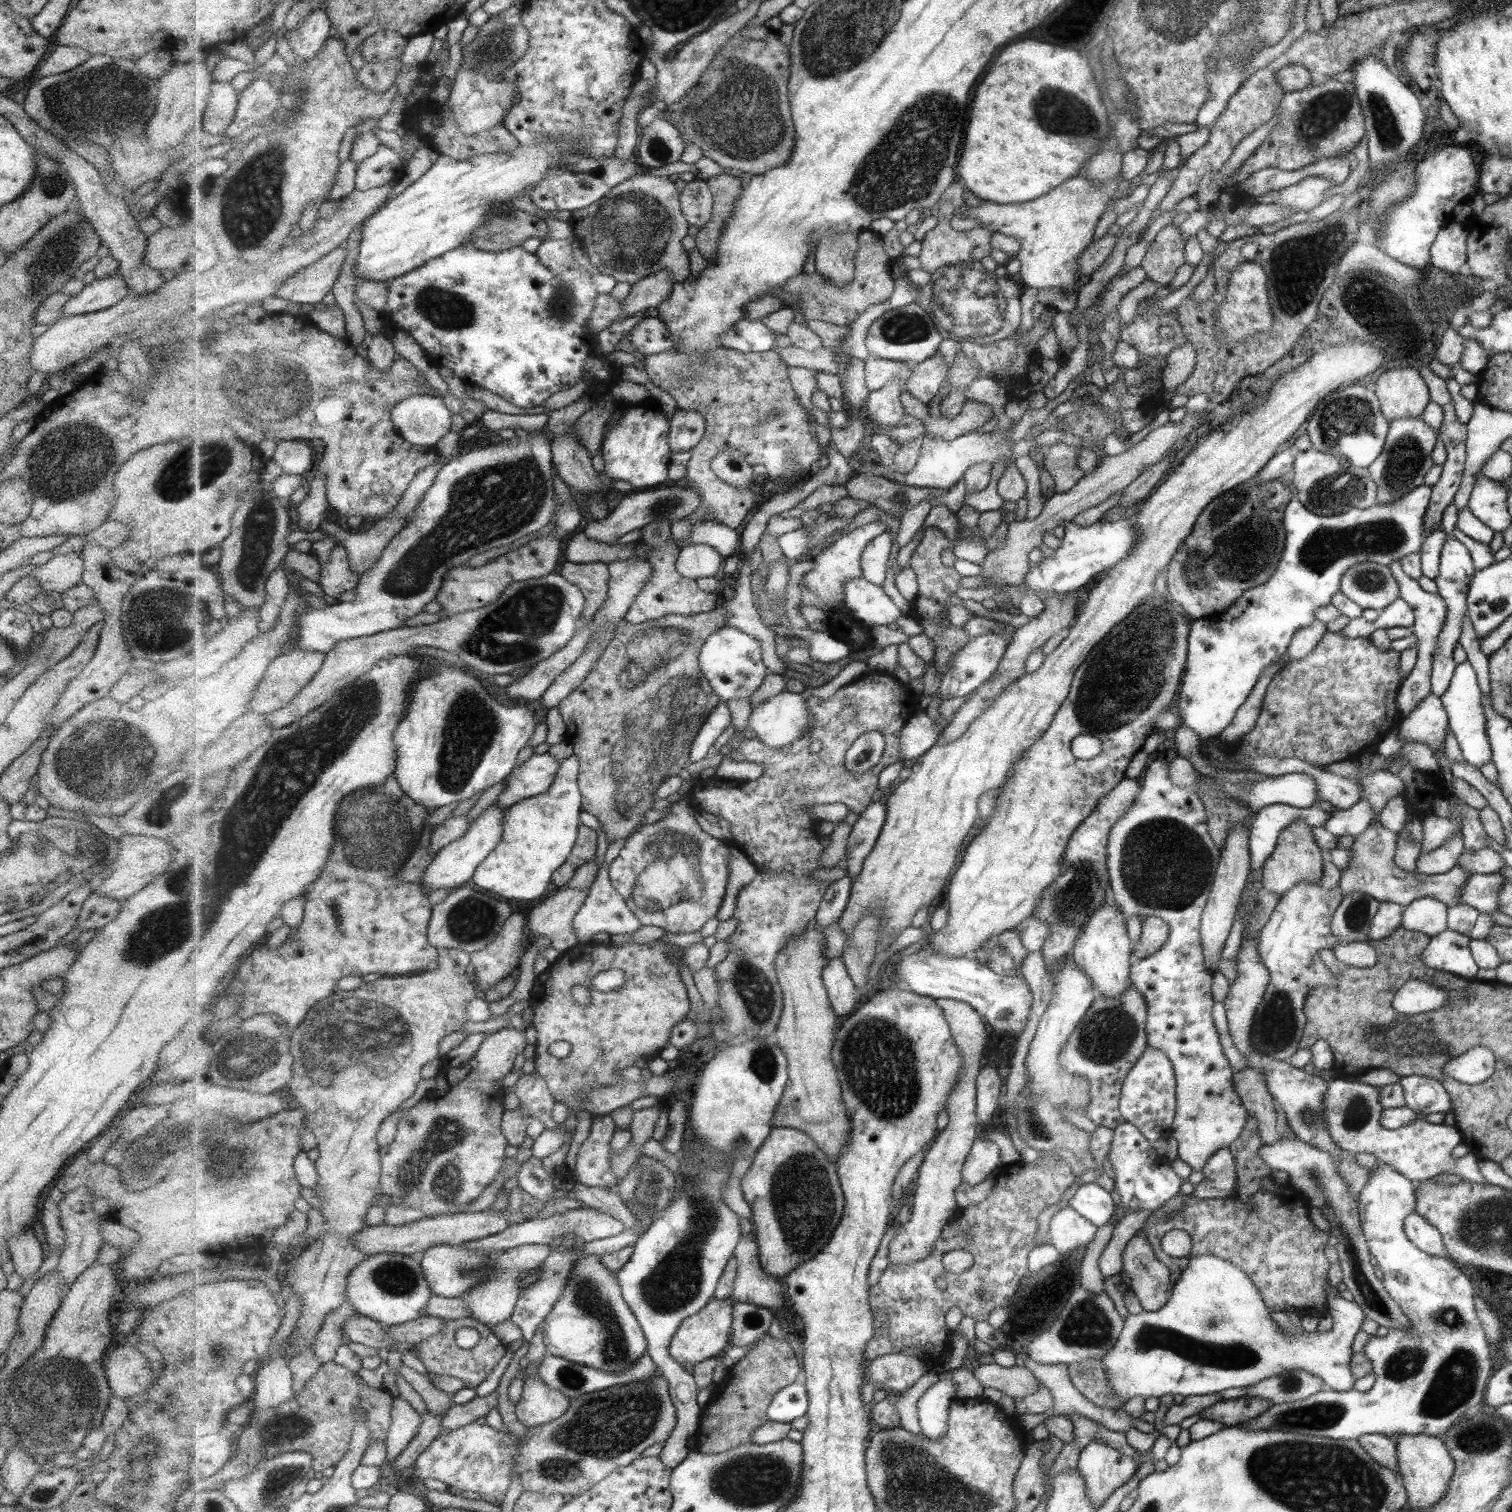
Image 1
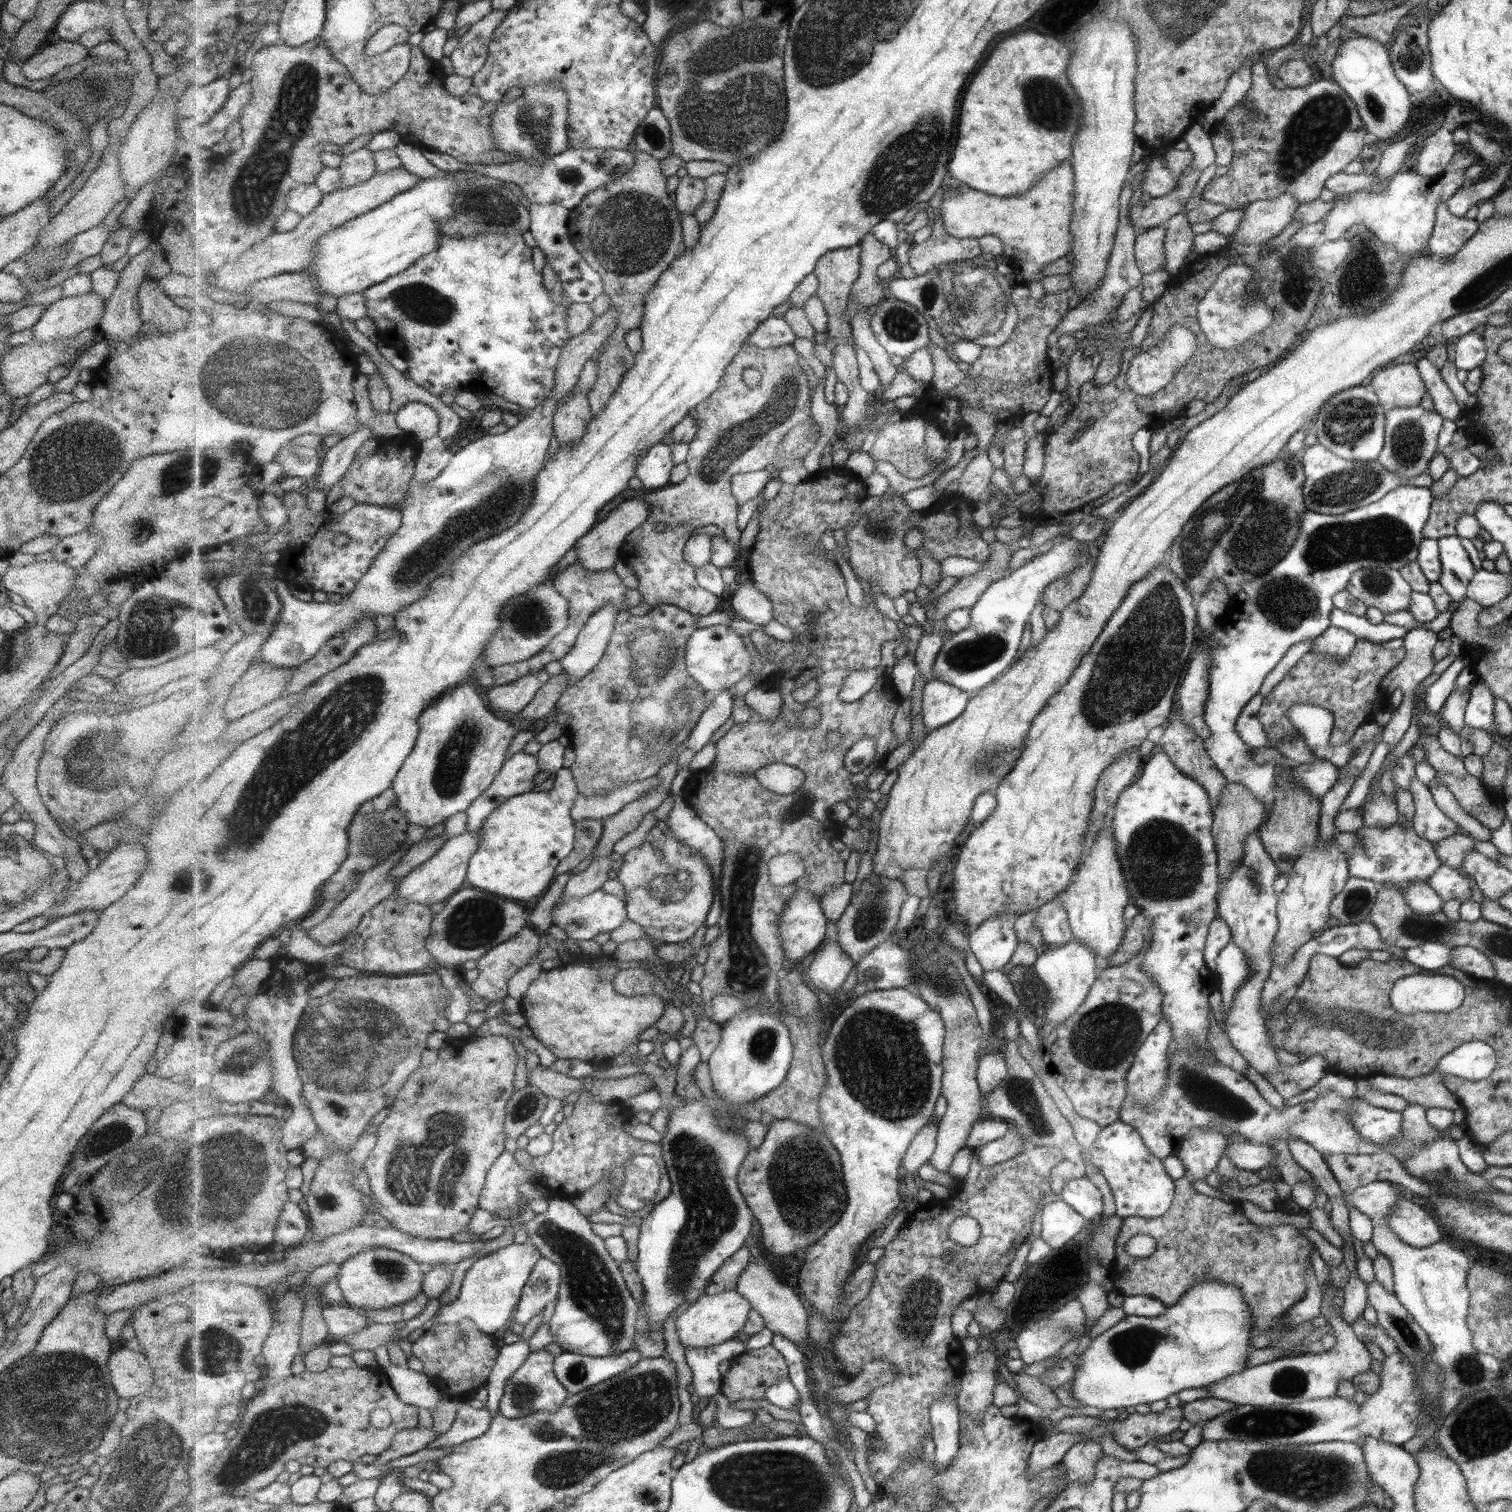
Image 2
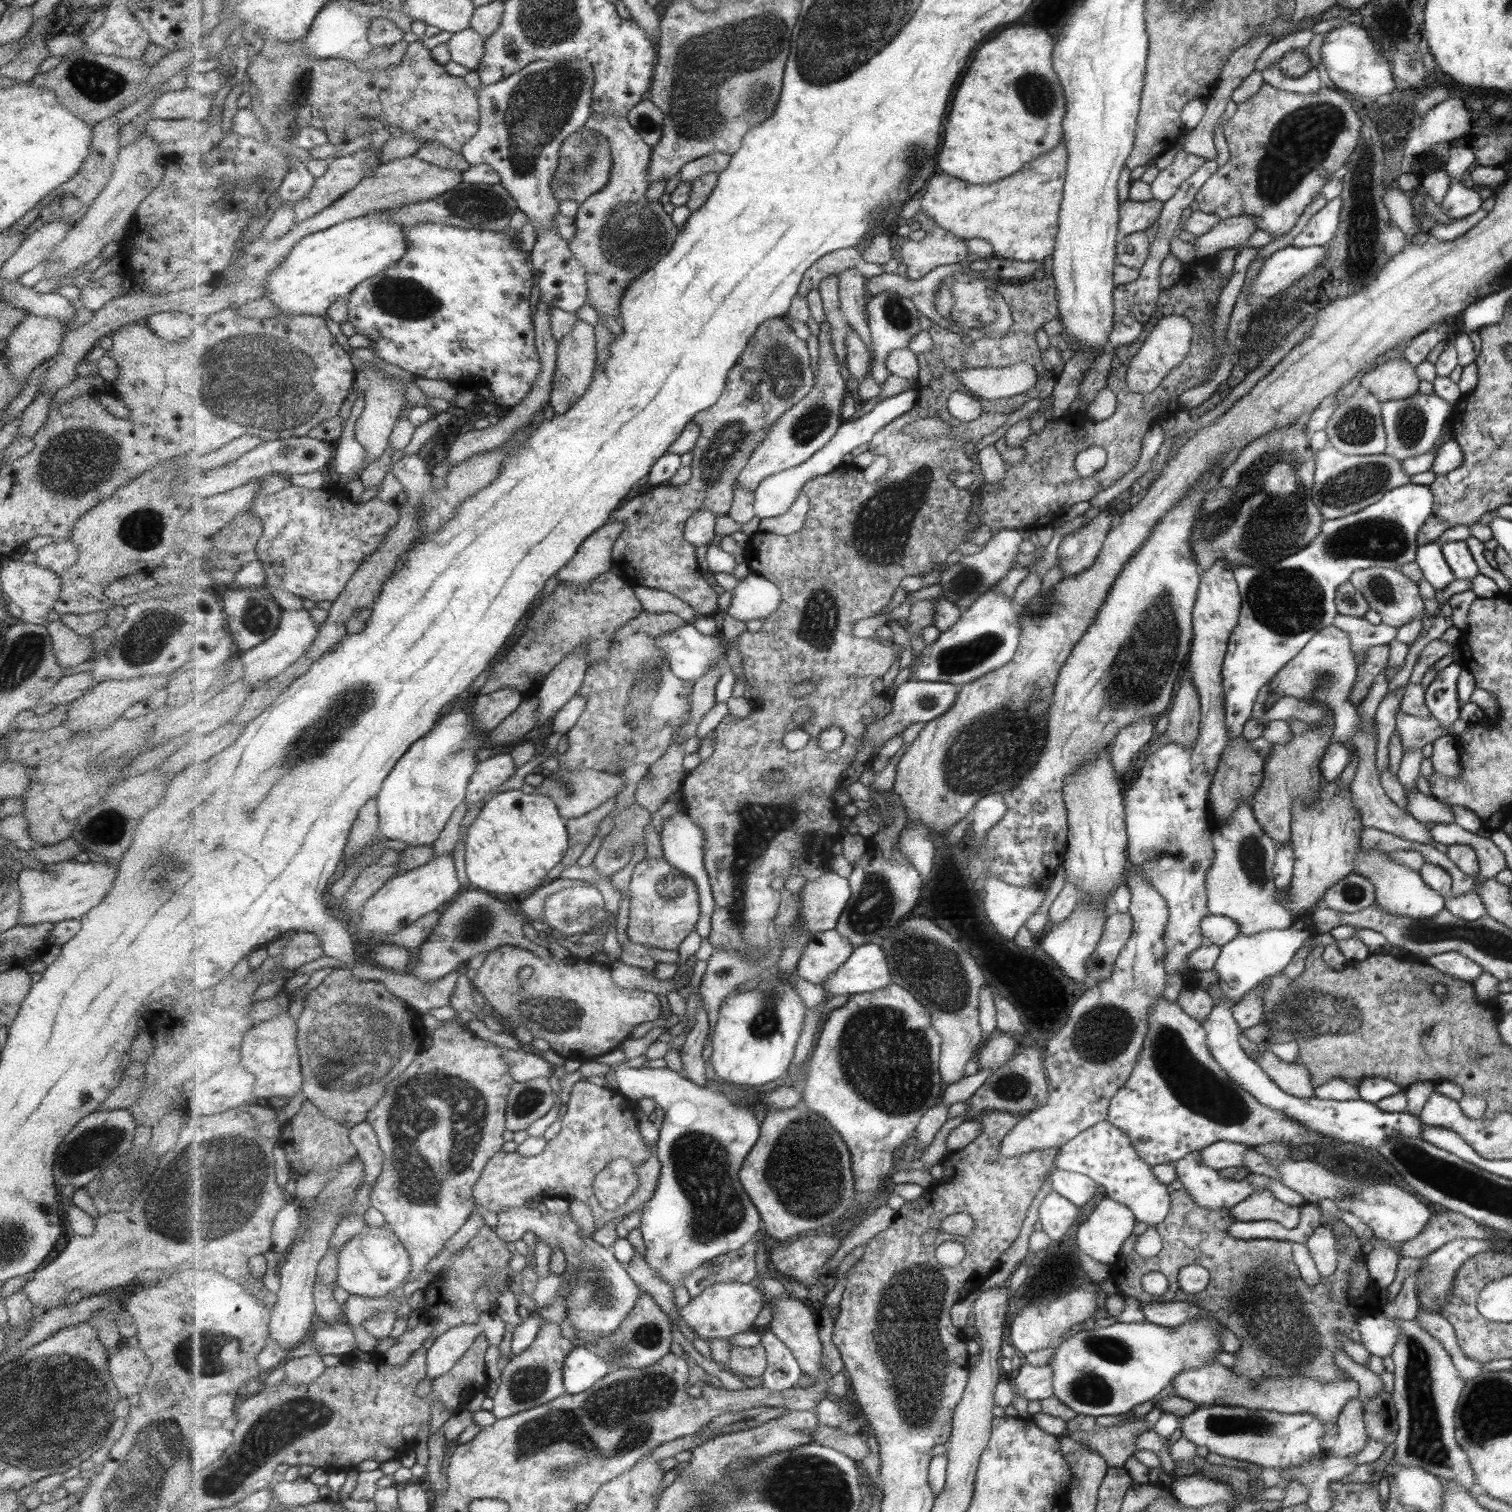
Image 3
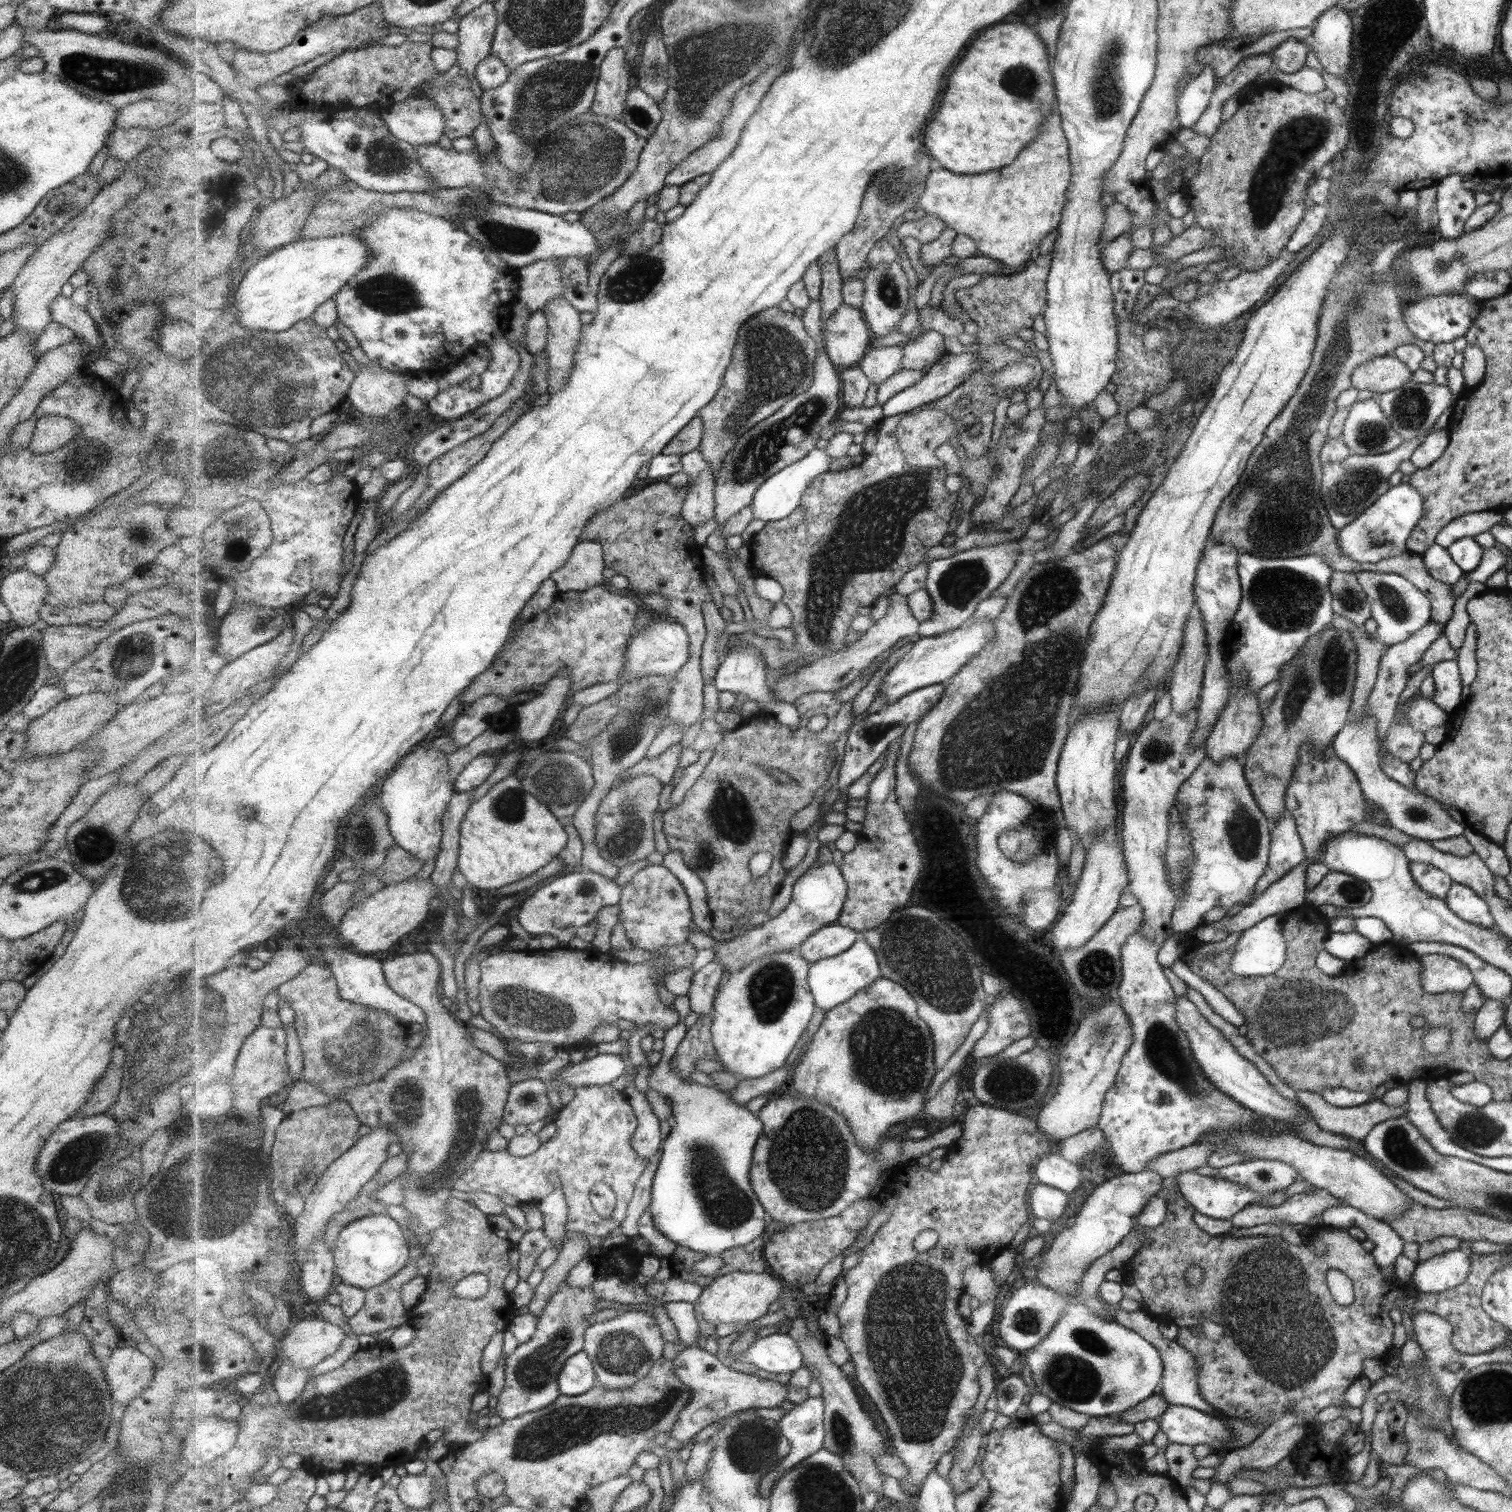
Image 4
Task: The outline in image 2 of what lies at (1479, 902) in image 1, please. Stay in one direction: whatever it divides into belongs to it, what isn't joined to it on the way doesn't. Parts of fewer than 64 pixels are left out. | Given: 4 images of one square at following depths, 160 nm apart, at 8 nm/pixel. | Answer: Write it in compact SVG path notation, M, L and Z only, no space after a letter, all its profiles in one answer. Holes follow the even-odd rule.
M1443 864L1425 882L1442 897L1443 902L1459 900L1463 903L1471 898L1469 880L1465 878L1465 875Z

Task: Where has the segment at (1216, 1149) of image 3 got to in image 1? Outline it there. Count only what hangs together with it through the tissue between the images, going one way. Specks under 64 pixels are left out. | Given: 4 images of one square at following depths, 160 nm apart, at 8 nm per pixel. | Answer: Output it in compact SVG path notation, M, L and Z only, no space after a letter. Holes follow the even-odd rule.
M1294 1136L1293 1138L1281 1137L1271 1144L1262 1145L1258 1155L1273 1170L1285 1172L1289 1185L1310 1200L1310 1205L1317 1208L1321 1216L1327 1220L1328 1235L1337 1240L1334 1248L1337 1251L1339 1268L1343 1273L1341 1282L1352 1294L1353 1301L1359 1305L1365 1316L1388 1330L1407 1332L1409 1321L1399 1310L1398 1304L1389 1297L1381 1280L1377 1280L1374 1276L1374 1268L1369 1264L1368 1246L1362 1235L1358 1217L1358 1197L1354 1197L1348 1191L1350 1184L1338 1171L1340 1162L1333 1155L1305 1144Z

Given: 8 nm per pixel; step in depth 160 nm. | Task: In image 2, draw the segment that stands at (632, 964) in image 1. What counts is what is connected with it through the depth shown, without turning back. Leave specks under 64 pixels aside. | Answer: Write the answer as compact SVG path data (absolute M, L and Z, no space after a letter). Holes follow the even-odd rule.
M595 958L597 964L591 964L591 962L579 963L579 964L564 964L559 969L551 969L544 971L542 976L537 978L531 983L530 989L524 996L524 1000L520 1002L520 1011L527 1020L527 1026L531 1030L533 1036L535 1036L550 1052L554 1053L554 1056L559 1060L569 1060L569 1058L577 1058L583 1062L588 1063L591 1066L602 1066L607 1064L609 1060L623 1054L627 1048L639 1044L641 1042L642 1033L650 1028L656 1026L656 1024L663 1020L664 1014L668 1009L668 1000L665 997L657 996L656 994L644 994L635 996L625 996L620 992L617 992L615 977L620 971L612 964L607 958Z

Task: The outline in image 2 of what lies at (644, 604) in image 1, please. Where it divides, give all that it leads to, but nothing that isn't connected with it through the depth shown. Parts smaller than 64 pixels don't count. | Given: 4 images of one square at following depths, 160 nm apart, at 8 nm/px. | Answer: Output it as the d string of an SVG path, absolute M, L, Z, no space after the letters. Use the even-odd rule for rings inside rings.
M745 344L743 350L738 353L738 356L735 356L730 367L727 368L725 376L721 380L721 386L711 397L695 408L691 408L689 414L699 421L700 427L697 437L689 446L690 454L685 462L690 468L689 476L679 484L669 484L658 491L643 495L642 499L652 506L652 513L650 508L650 518L647 519L647 522L626 538L620 555L621 559L635 569L640 580L638 593L651 608L654 609L660 604L672 604L696 615L716 615L719 596L699 587L695 580L697 568L686 561L684 550L687 548L688 540L695 528L711 524L722 528L726 537L736 547L739 546L742 539L742 531L737 526L740 504L732 491L733 475L758 471L767 468L772 462L776 462L778 464L776 476L782 482L796 485L811 479L803 459L780 459L780 456L784 456L783 450L781 450L783 439L793 431L793 428L812 418L813 394L811 396L809 380L799 364L799 356L793 345L762 350ZM749 368L757 369L763 375L763 380L756 387L749 387L749 384L745 384L745 380L743 380L743 375ZM657 524L666 524L666 528L663 531L654 531L653 528L657 528Z

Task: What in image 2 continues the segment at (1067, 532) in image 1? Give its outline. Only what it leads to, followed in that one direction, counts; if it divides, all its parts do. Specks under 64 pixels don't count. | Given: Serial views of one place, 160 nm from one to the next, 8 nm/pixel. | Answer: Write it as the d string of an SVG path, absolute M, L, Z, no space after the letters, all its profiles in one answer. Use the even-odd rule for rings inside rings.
M1073 538L1062 539L1059 543L1053 544L1046 552L1030 559L1026 563L1011 571L1007 576L999 577L983 596L980 596L979 602L972 608L972 623L969 628L961 632L953 633L951 638L944 643L942 651L938 654L934 664L934 678L960 688L963 692L971 695L987 688L997 676L1001 675L1009 668L1009 662L1015 654L1017 654L1017 646L1025 622L1028 622L1029 614L1035 604L1037 604L1038 596L1045 591L1047 585L1052 585L1057 578L1062 578L1066 574L1070 574L1078 564L1076 551L1087 545L1089 551L1095 551L1098 540L1093 542L1080 542Z

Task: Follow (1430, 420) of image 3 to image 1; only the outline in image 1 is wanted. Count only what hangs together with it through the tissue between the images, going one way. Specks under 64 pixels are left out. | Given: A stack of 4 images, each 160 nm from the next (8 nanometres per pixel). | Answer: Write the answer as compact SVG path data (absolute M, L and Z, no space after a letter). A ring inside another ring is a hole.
M1420 416L1391 420L1382 454L1379 454L1378 458L1366 468L1375 485L1374 502L1376 504L1393 502L1423 485L1426 472L1435 465L1431 456L1437 442L1438 438L1434 429L1427 425Z

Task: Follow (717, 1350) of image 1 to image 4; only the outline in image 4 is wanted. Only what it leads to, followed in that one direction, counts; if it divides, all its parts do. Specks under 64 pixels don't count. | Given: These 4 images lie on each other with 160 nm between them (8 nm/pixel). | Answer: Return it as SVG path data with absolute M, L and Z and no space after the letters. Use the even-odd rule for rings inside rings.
M771 1271L765 1273L733 1272L731 1275L715 1279L713 1284L704 1290L694 1304L696 1317L715 1325L715 1330L725 1324L749 1326L769 1313L769 1307L779 1299L779 1294L785 1286L787 1284Z

